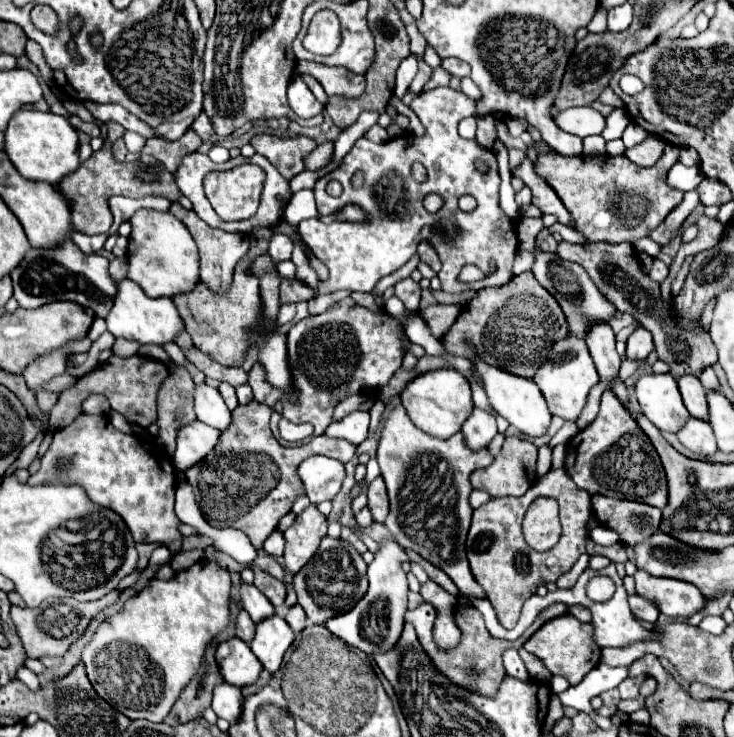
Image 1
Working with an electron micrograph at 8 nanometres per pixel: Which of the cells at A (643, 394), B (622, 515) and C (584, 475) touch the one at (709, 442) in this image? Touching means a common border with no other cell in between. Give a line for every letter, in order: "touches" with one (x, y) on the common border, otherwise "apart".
A: touches (683, 424)
B: apart
C: apart

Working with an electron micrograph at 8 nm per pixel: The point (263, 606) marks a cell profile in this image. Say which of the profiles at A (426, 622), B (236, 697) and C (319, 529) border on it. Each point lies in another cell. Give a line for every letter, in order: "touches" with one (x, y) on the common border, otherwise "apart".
A: apart
B: apart
C: apart

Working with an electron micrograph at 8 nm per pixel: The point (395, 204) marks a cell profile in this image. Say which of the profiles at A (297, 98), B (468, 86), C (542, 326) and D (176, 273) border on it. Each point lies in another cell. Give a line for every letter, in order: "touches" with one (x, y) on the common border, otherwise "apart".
A: apart
B: touches (467, 96)
C: touches (496, 286)
D: apart

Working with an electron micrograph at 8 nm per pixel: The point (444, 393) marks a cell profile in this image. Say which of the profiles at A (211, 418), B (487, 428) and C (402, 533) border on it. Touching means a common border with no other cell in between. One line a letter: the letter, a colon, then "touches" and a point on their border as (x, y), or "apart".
A: apart
B: touches (467, 418)
C: touches (424, 431)

